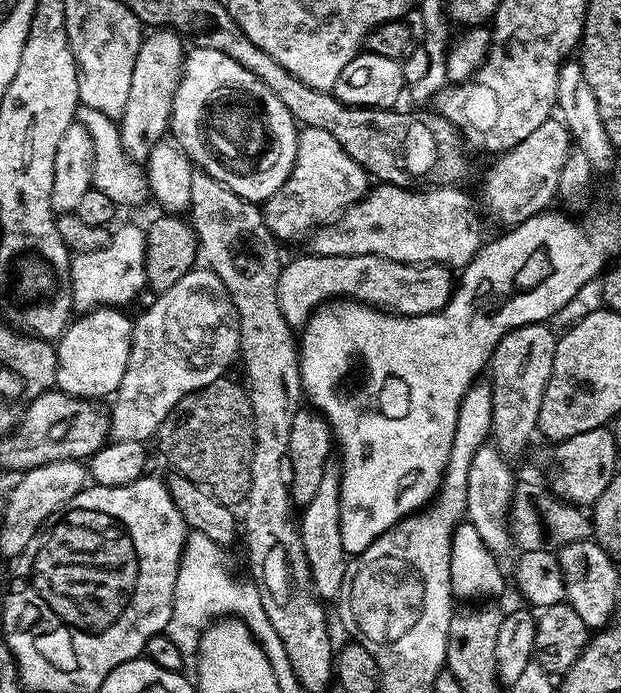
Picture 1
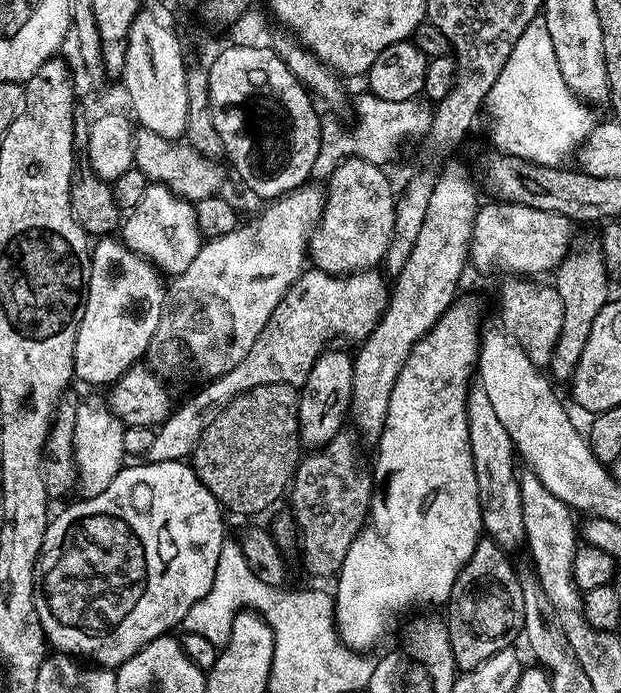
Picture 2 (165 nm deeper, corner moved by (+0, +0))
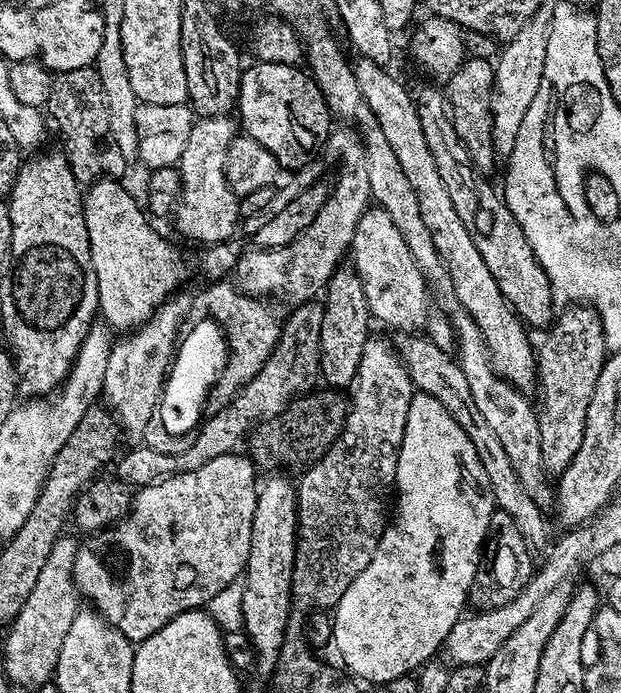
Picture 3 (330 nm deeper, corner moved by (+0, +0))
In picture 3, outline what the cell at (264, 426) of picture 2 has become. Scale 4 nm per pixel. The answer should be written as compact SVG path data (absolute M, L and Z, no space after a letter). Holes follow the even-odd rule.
M313 390L295 397L279 416L256 425L250 436L250 459L257 469L288 470L284 468L291 464L300 463L300 466L304 466L324 457L328 447L339 438L340 431L344 429L350 400L340 390L324 390L321 396L318 393Z

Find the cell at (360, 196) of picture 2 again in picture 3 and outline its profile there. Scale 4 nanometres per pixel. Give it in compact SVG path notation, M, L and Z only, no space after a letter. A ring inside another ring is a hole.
M372 206L362 214L353 234L351 254L350 264L364 283L371 319L397 328L400 334L416 334L424 330L430 313L430 288L418 262L414 262L414 254L410 254L410 246L406 246L406 238L402 238L398 226L394 226L384 208Z

